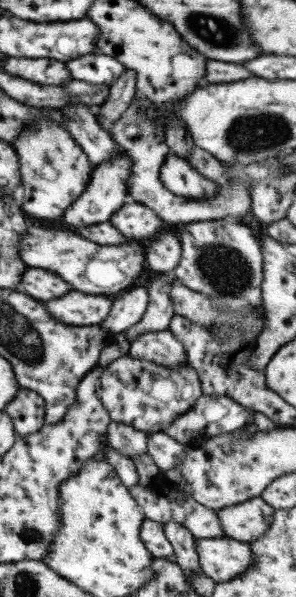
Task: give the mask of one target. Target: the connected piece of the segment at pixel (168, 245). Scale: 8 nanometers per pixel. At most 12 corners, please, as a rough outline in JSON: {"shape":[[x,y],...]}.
{"shape":[[177,230],[147,245],[151,273],[170,273],[181,260]]}

